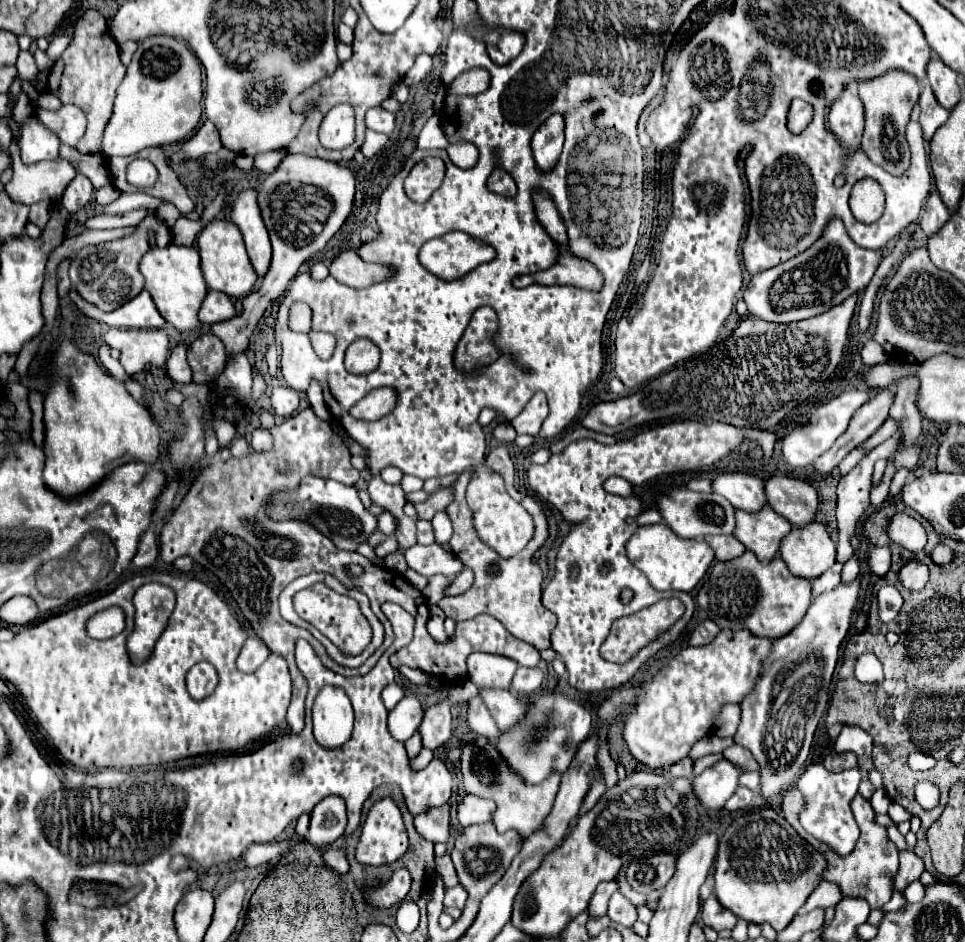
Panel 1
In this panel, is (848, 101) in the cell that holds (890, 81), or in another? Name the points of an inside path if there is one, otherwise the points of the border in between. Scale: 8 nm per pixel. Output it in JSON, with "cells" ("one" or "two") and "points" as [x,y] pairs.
{"cells":"two","points":[[858,94],[861,97],[861,100],[863,101],[865,109],[864,132],[862,135],[860,147]]}

